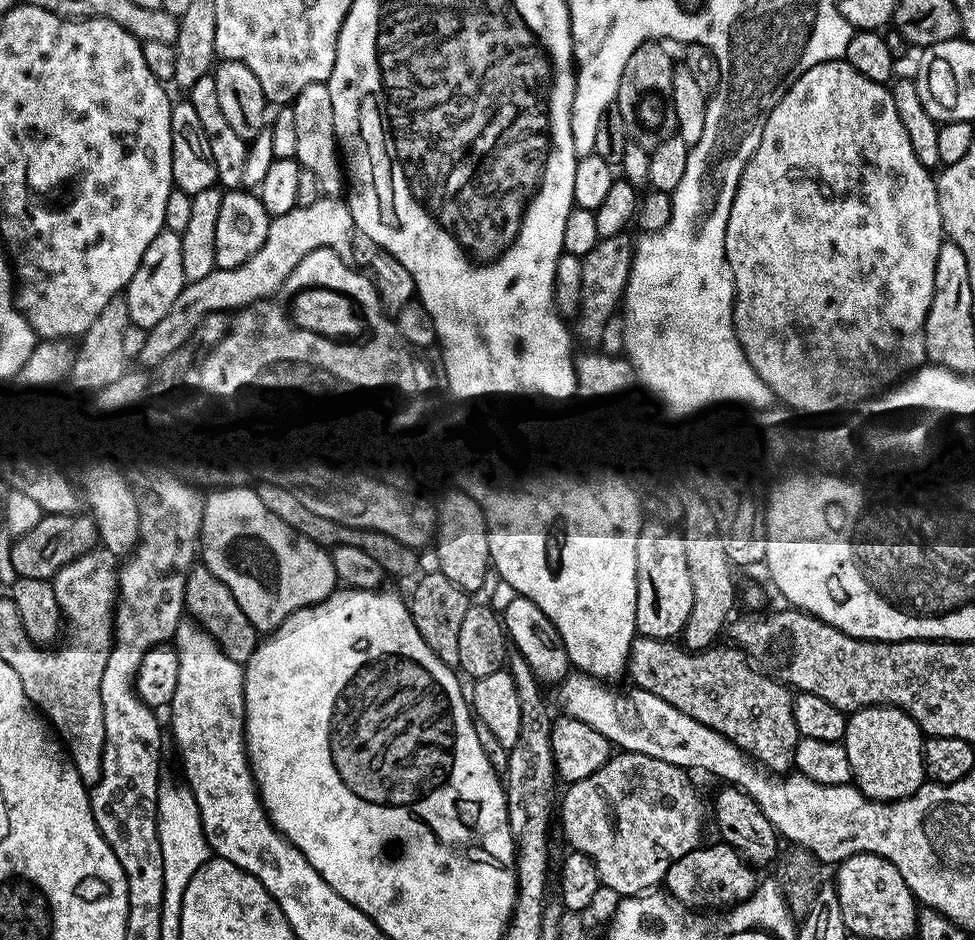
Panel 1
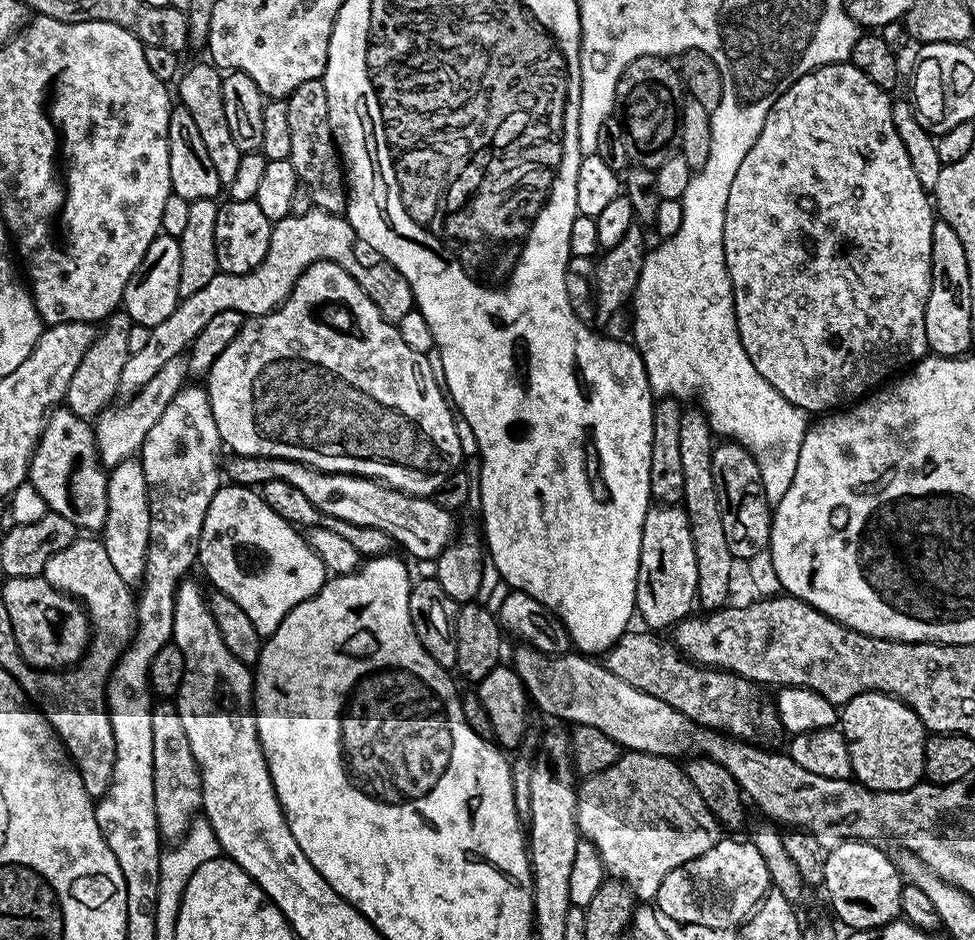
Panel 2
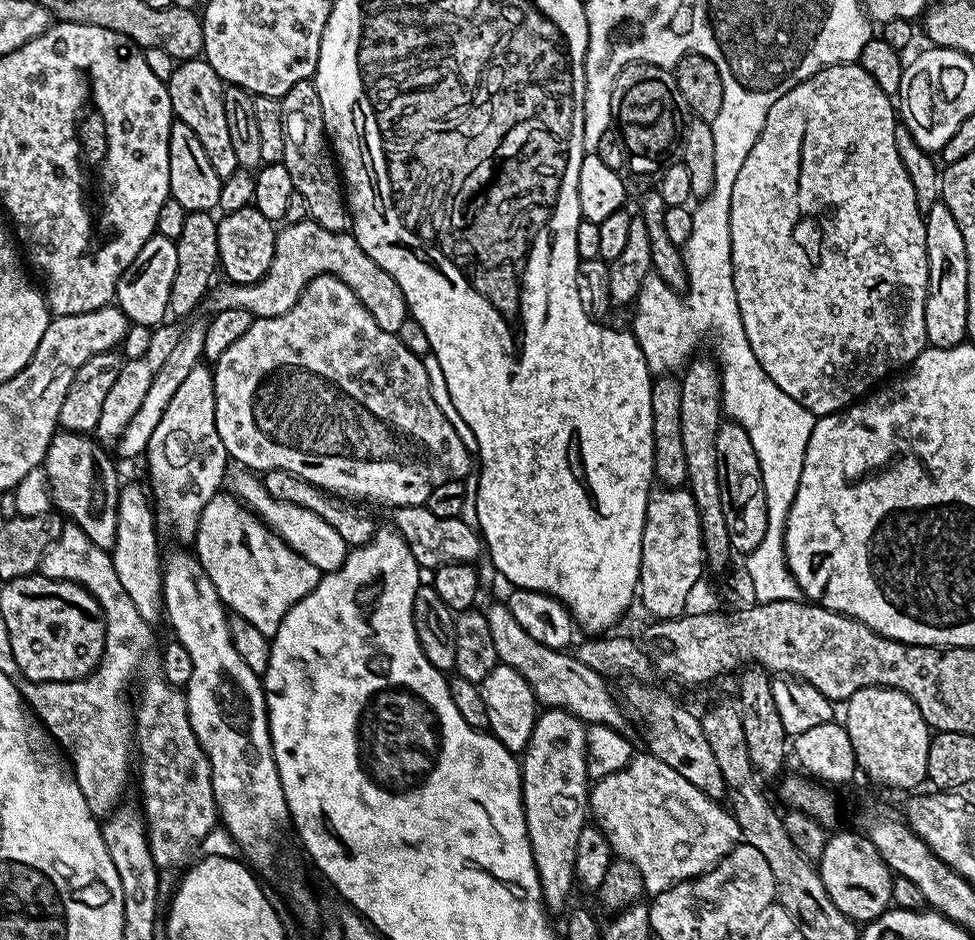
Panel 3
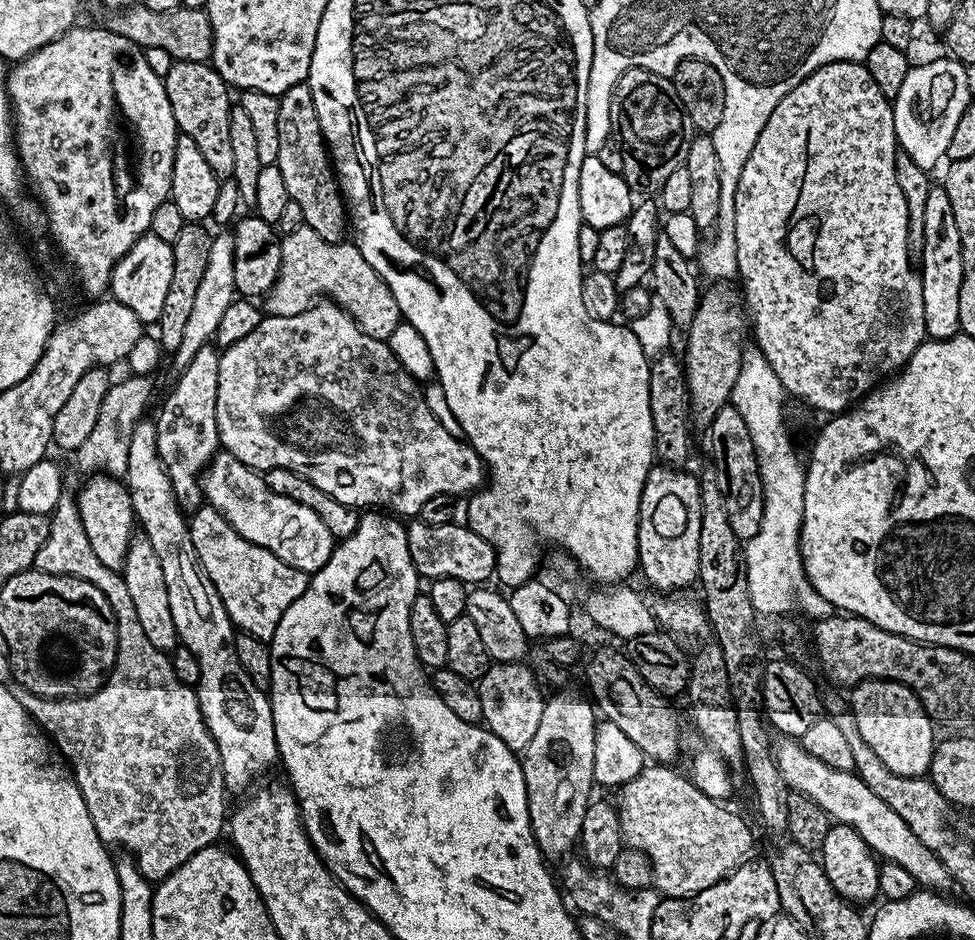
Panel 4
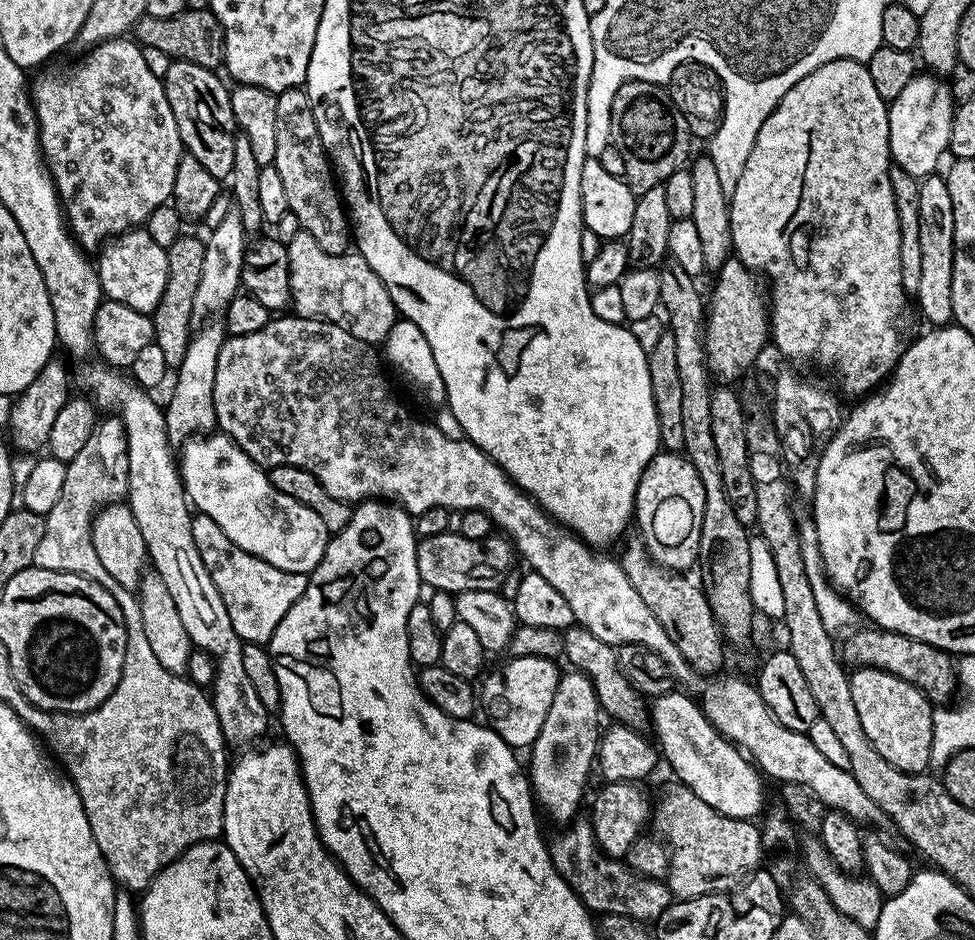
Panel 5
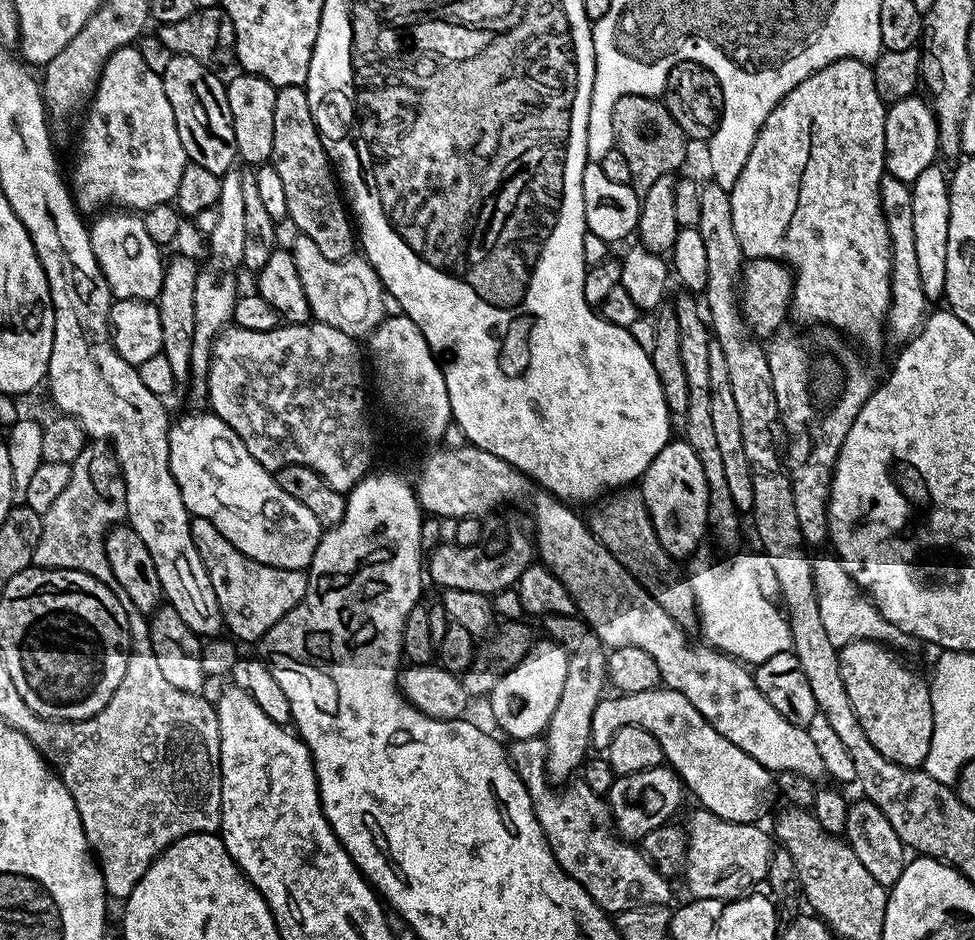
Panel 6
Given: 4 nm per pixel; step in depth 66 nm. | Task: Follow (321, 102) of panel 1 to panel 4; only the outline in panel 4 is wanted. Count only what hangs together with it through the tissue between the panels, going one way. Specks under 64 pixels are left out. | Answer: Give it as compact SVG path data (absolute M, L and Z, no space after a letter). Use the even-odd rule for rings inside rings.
M302 83L290 86L290 90L283 92L278 99L278 158L275 165L278 170L282 170L288 199L298 202L304 224L314 230L318 238L341 243L345 239L344 231L347 228L349 231L350 216L346 211L346 200L330 159L328 145L324 142L318 110L314 110L314 94L308 89L307 83Z

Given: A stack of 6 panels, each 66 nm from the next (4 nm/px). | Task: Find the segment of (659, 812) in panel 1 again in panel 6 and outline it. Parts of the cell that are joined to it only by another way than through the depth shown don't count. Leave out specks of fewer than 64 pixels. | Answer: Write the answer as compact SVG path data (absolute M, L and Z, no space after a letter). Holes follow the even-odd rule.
M701 806L696 810L686 823L687 852L682 865L691 895L702 900L727 902L755 889L759 880L760 883L767 881L773 837L769 833L768 837L759 823L739 824L720 820Z

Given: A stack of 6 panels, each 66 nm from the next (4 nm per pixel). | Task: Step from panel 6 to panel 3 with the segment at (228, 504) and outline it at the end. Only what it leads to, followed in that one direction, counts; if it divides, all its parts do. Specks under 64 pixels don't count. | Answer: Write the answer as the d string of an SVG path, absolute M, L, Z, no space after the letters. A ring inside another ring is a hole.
M236 470L230 476L230 484L232 480L231 495L235 496L245 508L251 510L259 519L263 520L285 544L290 545L302 558L306 558L306 562L310 562L310 566L314 566L321 574L338 570L338 566L342 566L342 562L350 551L350 546L332 529L326 522L322 522L322 518L318 518L318 514L310 514L310 510L302 510L300 506L290 506L286 502L278 502L274 498L270 498L264 489L264 481L257 473L251 470Z

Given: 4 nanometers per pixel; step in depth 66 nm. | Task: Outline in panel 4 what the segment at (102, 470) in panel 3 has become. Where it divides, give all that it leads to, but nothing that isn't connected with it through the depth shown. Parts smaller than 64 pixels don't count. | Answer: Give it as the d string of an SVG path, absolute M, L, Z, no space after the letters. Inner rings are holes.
M92 474L80 488L80 493L75 493L74 499L80 517L82 527L86 529L86 538L90 538L90 547L94 549L94 555L98 562L110 570L120 572L124 567L126 550L130 546L134 535L134 523L136 511L132 509L132 495L127 487L117 477L107 474Z

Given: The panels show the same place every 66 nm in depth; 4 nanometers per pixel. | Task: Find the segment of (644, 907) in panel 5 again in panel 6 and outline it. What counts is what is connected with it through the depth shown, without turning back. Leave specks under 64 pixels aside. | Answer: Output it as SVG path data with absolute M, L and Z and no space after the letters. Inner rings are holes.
M540 736L534 738L522 738L512 740L506 748L508 758L515 768L518 778L526 786L530 794L530 802L538 822L542 826L542 834L562 870L570 878L574 878L590 894L594 903L604 909L605 913L617 914L625 909L633 907L634 902L641 905L667 905L672 896L672 888L668 885L668 876L656 869L656 865L648 861L647 856L635 843L621 838L614 831L612 812L608 809L608 801L603 795L600 796L588 784L576 784L568 782L559 792L559 787L554 786L553 781L548 779L548 773L544 771L544 753L546 744Z

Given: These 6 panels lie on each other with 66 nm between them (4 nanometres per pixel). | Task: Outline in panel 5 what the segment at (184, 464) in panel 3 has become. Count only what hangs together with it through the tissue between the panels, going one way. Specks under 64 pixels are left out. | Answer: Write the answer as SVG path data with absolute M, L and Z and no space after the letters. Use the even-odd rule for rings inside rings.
M208 322L193 331L192 341L186 346L186 358L182 358L182 366L174 372L176 385L172 388L172 397L169 398L168 404L163 405L169 444L183 445L189 438L211 433L217 427L214 374L218 370L218 354L225 339L226 329L220 322Z

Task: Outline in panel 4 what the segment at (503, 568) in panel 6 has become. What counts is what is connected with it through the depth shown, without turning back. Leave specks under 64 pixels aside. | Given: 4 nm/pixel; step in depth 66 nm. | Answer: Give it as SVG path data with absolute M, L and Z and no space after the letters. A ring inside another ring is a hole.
M416 518L407 525L408 549L410 558L414 562L417 573L425 576L425 581L431 582L442 578L454 578L460 580L465 586L480 586L493 579L496 570L496 551L478 534L474 534L471 528L460 524L427 524L426 521Z

